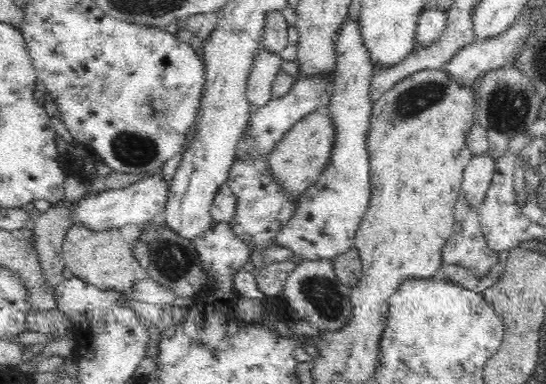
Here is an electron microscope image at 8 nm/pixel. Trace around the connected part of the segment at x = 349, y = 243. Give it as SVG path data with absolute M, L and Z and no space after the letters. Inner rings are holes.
M348 17L342 22L335 38L338 60L333 74L334 96L327 105L336 129L332 156L318 180L298 198L294 216L276 236L275 246L289 248L303 260L333 259L354 248L355 234L370 206L372 190L366 140L370 132L370 116L373 114L373 102L369 94L374 72L358 20Z

